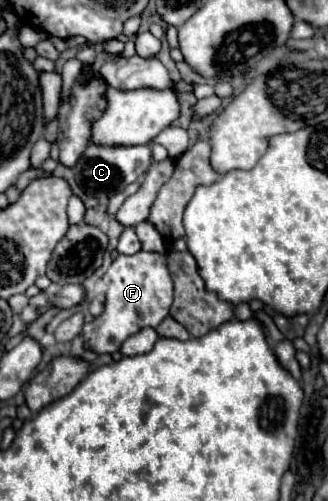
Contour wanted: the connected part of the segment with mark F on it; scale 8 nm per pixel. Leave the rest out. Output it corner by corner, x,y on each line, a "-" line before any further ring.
139,251
135,255
119,255
103,275
103,283
107,285
105,311
93,321
85,323
81,329
83,341
91,351
99,355
119,351
125,339
143,327
157,327
169,315
169,307
173,303
173,281
167,271
165,255
147,251

